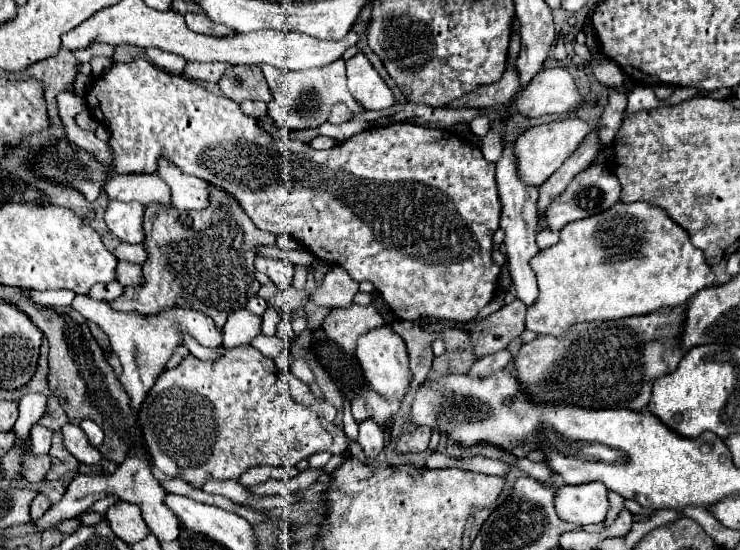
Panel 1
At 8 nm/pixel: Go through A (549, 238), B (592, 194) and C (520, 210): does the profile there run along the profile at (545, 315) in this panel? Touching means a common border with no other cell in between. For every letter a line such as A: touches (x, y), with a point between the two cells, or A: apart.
A: touches (553, 244)
B: touches (589, 216)
C: touches (536, 279)

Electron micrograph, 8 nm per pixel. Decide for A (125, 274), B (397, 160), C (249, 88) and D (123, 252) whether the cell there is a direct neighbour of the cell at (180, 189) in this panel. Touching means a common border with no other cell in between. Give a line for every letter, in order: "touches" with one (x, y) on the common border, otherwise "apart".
A: apart
B: touches (181, 170)
C: apart
D: apart

